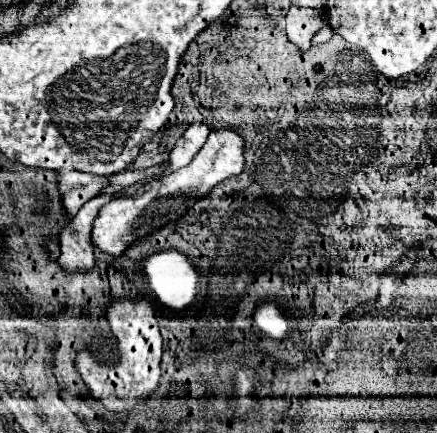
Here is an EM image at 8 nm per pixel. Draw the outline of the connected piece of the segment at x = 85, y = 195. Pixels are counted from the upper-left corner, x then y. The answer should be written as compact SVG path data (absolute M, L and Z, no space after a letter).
M62 170L58 182L60 182L60 192L62 192L66 212L70 216L76 216L82 204L98 196L102 188L110 186L110 176L98 176L98 174L78 172L78 170Z

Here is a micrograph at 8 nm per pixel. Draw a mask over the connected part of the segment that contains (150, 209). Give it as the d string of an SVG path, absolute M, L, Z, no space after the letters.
M228 128L212 130L206 144L202 146L202 150L194 156L194 160L186 168L142 186L132 196L122 196L110 204L104 204L92 224L94 244L100 250L118 256L138 236L144 236L150 230L154 230L162 224L168 224L170 220L176 220L192 206L194 200L206 196L218 182L242 172L242 166L244 166L242 148L244 148L244 140L238 134L234 134L232 130L228 130Z

